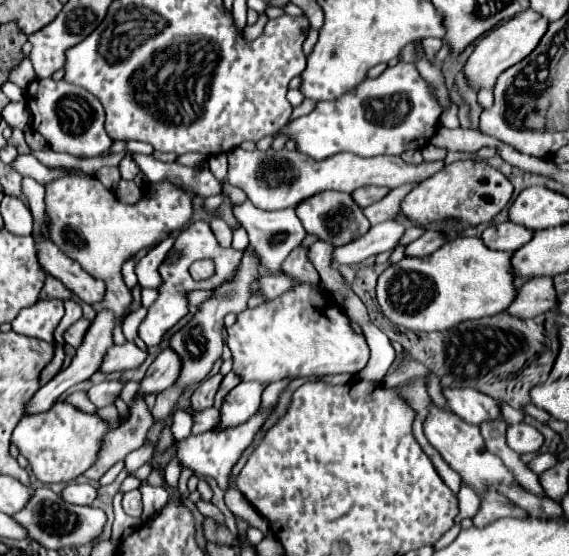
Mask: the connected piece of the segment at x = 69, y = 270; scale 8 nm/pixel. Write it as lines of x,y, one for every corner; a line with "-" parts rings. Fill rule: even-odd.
46,234
34,236
34,242
38,248
38,262
50,276
58,278
68,290
72,290
80,300
88,304
100,302
104,298
104,280
92,278
86,270
82,270
78,262
62,254
62,250

